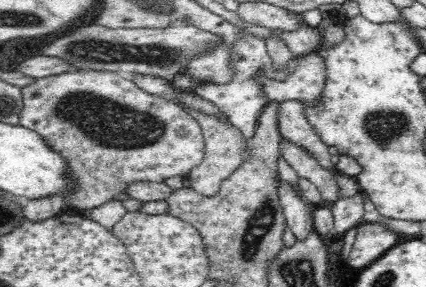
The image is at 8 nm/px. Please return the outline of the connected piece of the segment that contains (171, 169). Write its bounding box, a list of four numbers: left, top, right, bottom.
[20,69,205,211]

